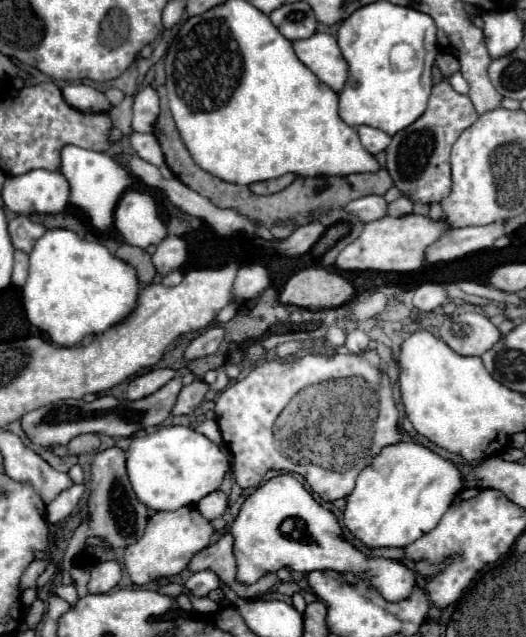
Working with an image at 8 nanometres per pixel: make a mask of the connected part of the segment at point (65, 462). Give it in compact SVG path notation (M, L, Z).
M43 449L41 453L39 453L53 469L57 469L57 471L69 471L75 463L77 463L77 457L75 455L65 455L65 457L57 457L51 449Z

